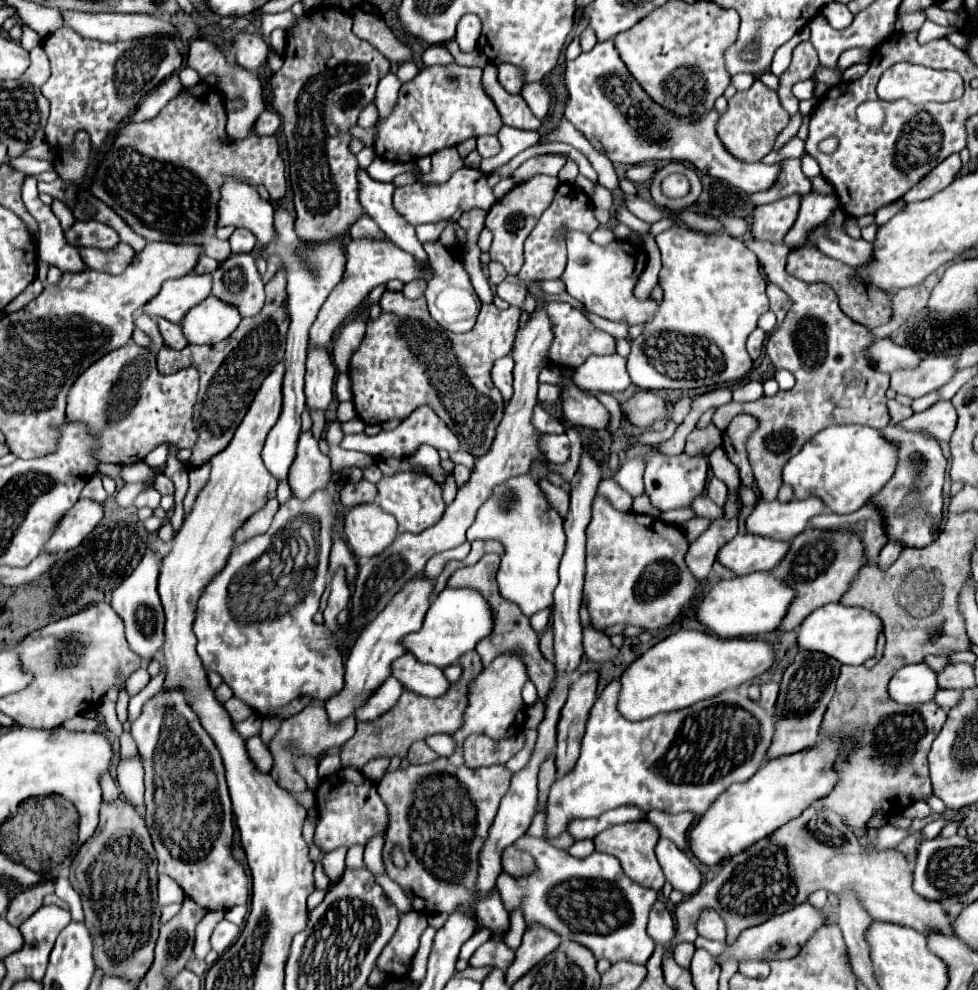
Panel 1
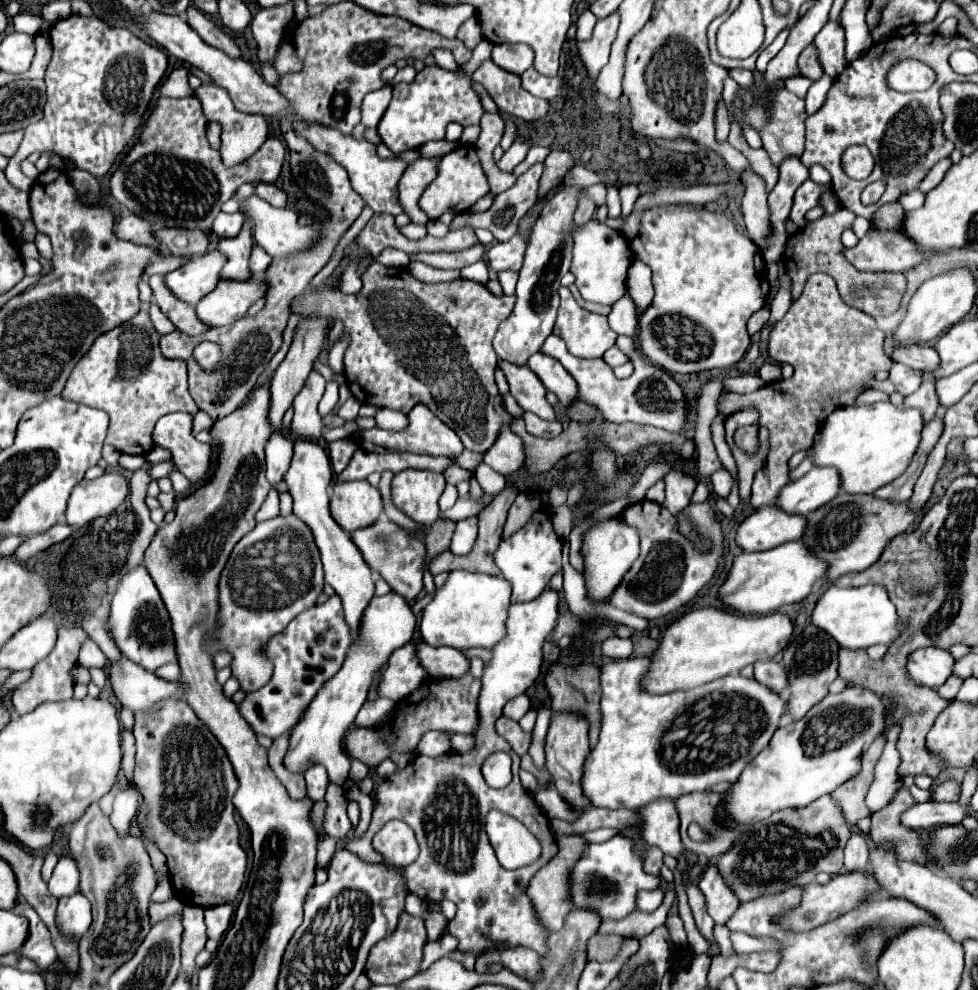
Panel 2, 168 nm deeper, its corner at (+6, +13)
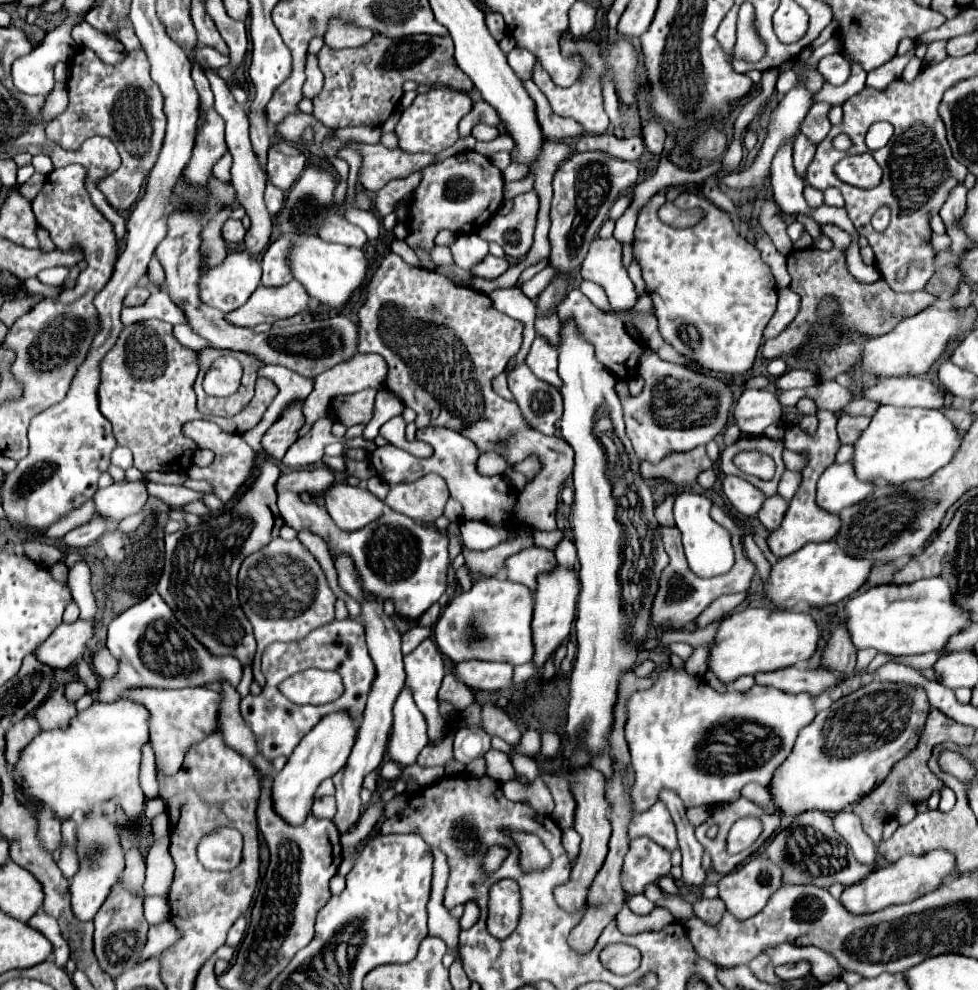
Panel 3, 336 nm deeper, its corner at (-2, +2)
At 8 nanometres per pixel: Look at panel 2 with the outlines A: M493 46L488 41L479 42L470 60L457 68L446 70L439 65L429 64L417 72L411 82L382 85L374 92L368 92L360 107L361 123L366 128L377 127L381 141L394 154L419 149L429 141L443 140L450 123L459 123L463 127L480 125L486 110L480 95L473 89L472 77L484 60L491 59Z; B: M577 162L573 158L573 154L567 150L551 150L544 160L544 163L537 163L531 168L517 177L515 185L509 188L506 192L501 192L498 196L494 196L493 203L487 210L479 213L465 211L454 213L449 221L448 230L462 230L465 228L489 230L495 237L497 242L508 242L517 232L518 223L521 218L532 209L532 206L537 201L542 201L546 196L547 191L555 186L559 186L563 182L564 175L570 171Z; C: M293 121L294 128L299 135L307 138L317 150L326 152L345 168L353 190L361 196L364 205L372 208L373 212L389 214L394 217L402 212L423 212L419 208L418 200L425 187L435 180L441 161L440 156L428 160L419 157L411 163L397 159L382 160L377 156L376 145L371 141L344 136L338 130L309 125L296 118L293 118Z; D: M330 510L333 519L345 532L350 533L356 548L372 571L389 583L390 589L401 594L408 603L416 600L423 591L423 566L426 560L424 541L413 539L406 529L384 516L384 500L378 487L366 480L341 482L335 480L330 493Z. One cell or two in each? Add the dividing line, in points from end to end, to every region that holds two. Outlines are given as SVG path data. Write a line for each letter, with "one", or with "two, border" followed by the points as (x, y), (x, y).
A: two, border (392, 85), (390, 99), (377, 127)
B: two, border (544, 163), (538, 181), (538, 200)
C: two, border (408, 163), (397, 184), (400, 206), (404, 211)
D: two, border (382, 513), (375, 523), (366, 527), (360, 527), (350, 533)

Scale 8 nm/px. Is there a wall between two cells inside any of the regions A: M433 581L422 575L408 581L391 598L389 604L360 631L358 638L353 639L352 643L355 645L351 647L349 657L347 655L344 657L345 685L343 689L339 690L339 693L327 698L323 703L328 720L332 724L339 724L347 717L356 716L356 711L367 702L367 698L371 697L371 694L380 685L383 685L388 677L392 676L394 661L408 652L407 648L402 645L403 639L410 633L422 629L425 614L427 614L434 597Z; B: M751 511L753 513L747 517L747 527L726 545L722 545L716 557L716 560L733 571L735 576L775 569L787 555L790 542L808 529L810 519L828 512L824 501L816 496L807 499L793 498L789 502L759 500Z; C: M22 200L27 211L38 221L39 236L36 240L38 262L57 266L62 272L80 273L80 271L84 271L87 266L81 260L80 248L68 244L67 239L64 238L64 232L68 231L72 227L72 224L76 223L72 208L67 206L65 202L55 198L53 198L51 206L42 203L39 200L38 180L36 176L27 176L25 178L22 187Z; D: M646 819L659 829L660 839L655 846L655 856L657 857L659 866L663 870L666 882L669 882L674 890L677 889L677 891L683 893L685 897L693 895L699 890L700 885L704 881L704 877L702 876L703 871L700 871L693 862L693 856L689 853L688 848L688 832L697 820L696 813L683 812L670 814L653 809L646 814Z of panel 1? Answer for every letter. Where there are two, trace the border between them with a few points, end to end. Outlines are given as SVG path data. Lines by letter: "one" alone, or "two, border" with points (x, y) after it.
A: one
B: two, border (743, 530), (766, 536), (789, 542)
C: two, border (50, 206), (58, 219), (63, 232)
D: two, border (660, 837), (668, 837), (683, 851), (688, 851)

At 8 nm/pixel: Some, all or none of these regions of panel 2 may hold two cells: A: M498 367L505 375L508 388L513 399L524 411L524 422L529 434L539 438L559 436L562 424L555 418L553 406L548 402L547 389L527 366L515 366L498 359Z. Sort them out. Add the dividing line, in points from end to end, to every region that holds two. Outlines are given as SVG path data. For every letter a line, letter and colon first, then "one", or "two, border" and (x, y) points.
A: two, border (524, 413), (531, 411), (545, 420), (555, 419)

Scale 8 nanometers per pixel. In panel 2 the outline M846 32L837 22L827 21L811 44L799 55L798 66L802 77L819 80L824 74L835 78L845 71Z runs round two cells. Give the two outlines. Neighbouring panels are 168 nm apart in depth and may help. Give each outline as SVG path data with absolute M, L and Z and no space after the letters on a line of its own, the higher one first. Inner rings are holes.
M827 21L812 43L819 51L825 74L835 78L845 71L848 64L845 57L846 32L838 21Z
M813 43L804 48L799 55L798 66L801 69L802 77L807 77L810 80L819 80L825 74L823 65L819 61L819 51Z

